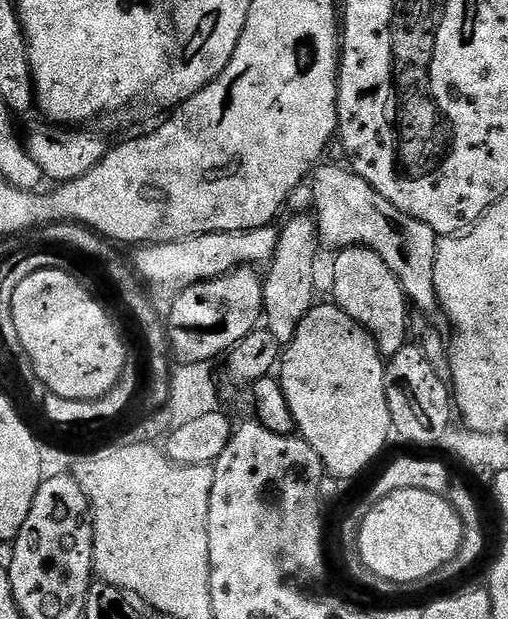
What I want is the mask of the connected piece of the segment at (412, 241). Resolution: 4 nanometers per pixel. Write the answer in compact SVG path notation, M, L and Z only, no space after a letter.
M332 165L317 166L310 175L312 199L314 201L315 225L318 227L319 244L323 248L341 251L352 246L363 245L375 250L386 262L388 269L396 276L405 292L407 300L424 313L438 313L440 306L435 293L435 253L438 250L438 235L423 221L416 220L406 213L398 211L357 173L347 168Z

